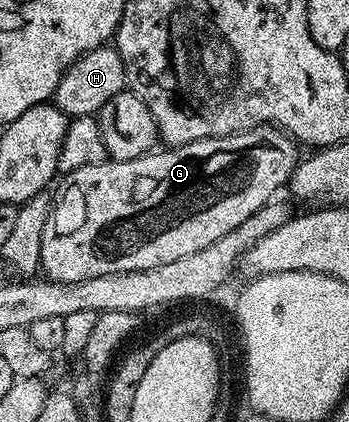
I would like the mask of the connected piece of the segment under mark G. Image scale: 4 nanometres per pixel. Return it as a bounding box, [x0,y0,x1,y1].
[40,123,298,283]

